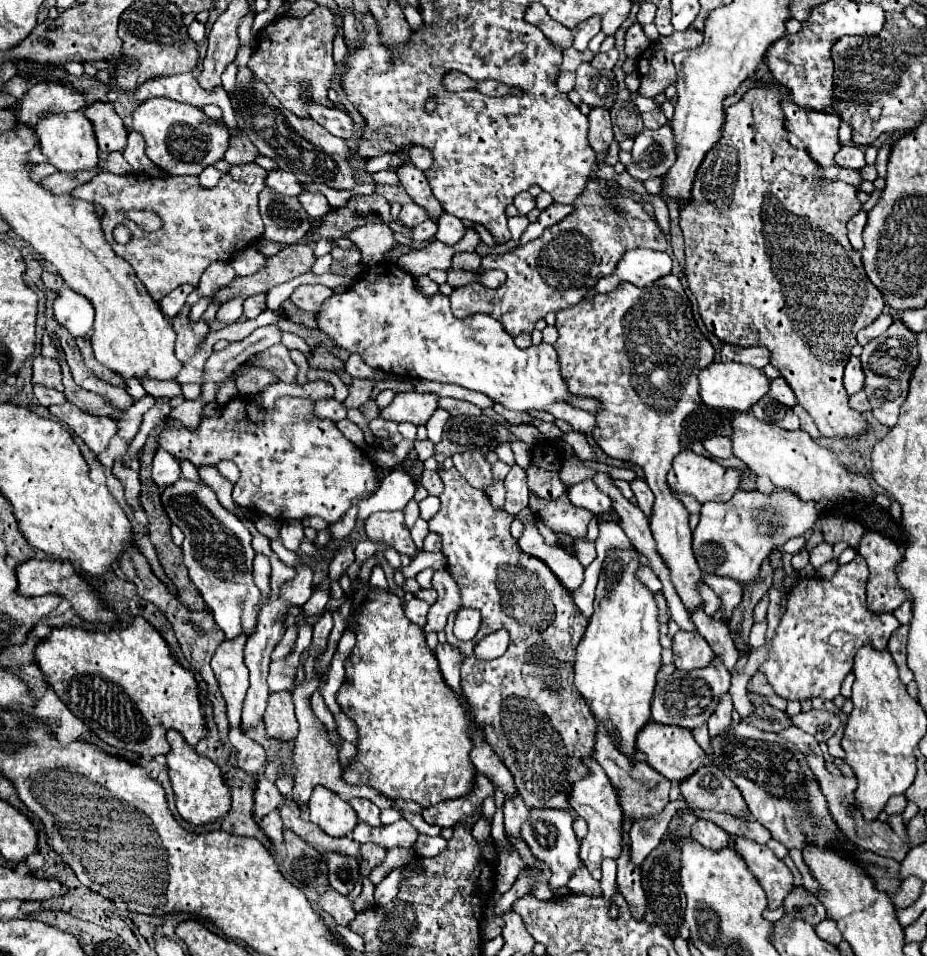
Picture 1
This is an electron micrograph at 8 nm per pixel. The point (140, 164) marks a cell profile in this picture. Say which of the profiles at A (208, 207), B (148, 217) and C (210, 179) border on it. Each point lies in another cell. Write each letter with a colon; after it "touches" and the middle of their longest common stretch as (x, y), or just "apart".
A: touches (146, 174)
B: apart
C: apart

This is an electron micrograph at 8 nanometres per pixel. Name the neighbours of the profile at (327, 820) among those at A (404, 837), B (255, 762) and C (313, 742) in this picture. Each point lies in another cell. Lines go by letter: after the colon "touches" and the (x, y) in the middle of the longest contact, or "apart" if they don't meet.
A: touches (354, 828)
B: apart
C: touches (327, 788)

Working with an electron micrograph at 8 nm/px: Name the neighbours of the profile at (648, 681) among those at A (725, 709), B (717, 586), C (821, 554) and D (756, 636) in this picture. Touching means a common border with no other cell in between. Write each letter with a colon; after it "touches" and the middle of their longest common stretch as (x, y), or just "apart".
A: apart
B: apart
C: apart
D: apart

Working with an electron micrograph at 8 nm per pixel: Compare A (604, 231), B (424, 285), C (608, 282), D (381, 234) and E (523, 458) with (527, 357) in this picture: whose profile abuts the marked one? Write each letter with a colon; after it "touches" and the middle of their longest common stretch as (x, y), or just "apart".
A: touches (479, 312)
B: touches (421, 292)
C: apart
D: touches (373, 265)
E: apart

